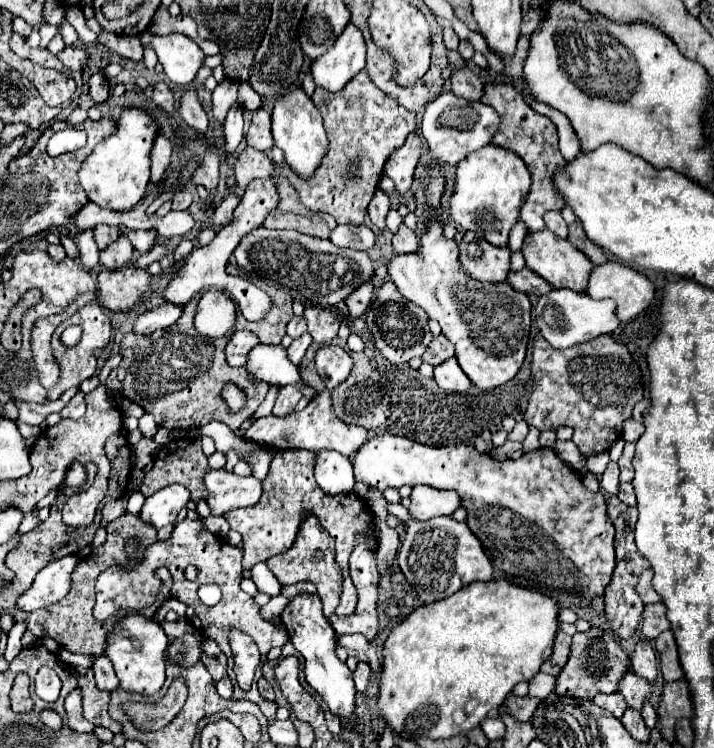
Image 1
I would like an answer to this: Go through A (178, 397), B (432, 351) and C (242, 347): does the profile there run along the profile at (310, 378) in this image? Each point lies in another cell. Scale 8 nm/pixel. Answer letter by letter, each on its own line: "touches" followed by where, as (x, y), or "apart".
A: apart
B: apart
C: apart

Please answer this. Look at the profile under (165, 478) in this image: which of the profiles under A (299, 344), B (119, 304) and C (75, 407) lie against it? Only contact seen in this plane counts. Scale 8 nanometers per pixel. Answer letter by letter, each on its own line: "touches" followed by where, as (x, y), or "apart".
A: apart
B: apart
C: apart

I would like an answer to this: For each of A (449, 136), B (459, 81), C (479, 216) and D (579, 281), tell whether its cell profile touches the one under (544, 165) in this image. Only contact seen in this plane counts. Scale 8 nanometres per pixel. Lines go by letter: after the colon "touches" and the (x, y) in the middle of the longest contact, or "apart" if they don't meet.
A: touches (497, 113)
B: touches (483, 92)
C: touches (527, 169)
D: touches (537, 231)

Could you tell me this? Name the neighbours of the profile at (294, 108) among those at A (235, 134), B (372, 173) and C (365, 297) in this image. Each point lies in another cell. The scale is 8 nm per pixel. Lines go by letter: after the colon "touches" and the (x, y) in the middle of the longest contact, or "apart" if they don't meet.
A: apart
B: touches (327, 148)
C: apart

